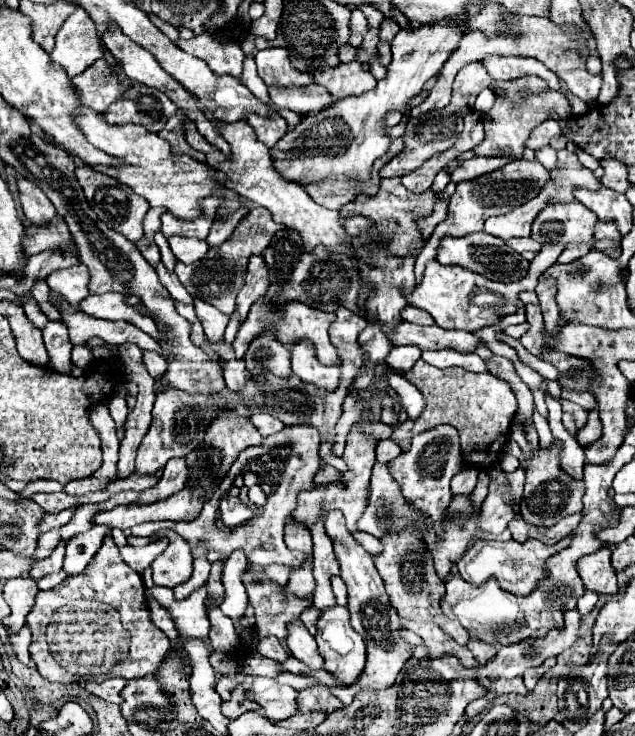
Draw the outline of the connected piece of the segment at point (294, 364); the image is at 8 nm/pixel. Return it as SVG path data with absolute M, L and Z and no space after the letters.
M297 342L291 346L291 370L303 382L315 384L327 390L335 390L339 384L339 366L325 366L317 362L311 342Z

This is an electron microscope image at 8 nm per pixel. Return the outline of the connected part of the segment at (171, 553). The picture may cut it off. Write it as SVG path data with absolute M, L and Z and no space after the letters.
M160 529L152 535L169 539L169 546L153 560L153 582L157 586L175 588L187 582L193 572L193 557L189 545L172 529Z

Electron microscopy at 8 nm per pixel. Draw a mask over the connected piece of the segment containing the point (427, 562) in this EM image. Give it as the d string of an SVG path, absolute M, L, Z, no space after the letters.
M405 528L399 534L385 536L383 538L383 552L379 556L375 556L375 566L377 566L377 570L385 582L391 606L397 610L397 614L401 618L435 622L437 626L441 626L441 630L445 634L449 634L461 646L465 646L471 640L469 632L457 620L449 620L441 612L439 604L441 604L441 598L445 594L445 584L435 574L433 558L429 554L429 550L425 548L425 542L421 540L421 532L417 532L413 528Z

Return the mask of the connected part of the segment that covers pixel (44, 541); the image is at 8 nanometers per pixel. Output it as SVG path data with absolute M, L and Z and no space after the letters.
M59 528L41 534L41 538L37 540L37 546L39 546L39 548L37 548L37 552L33 552L33 558L35 558L35 560L45 560L59 542L61 542L61 538L59 538Z

